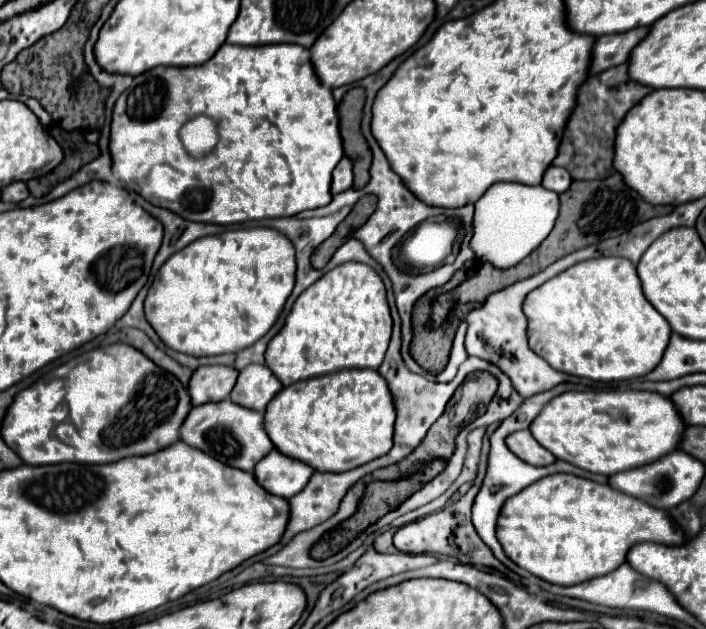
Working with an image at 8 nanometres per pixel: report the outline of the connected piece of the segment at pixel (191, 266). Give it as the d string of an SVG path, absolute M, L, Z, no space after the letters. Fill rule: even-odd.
M242 228L228 230L216 236L204 236L192 246L172 254L160 268L154 284L148 290L144 312L162 342L190 356L214 356L240 352L260 340L276 322L292 288L294 288L296 260L292 242L272 228Z

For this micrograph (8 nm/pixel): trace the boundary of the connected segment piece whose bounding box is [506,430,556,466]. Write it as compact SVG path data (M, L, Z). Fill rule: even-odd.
M520 430L516 434L510 434L506 438L508 442L508 448L518 456L522 458L524 462L530 462L534 466L548 466L548 464L554 464L556 458L552 452L548 452L534 436L530 430Z

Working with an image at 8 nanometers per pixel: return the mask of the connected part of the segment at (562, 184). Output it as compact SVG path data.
M550 166L550 168L546 170L546 174L544 174L542 186L548 188L548 190L552 190L552 192L556 192L556 194L562 194L562 192L568 190L570 182L572 182L572 178L570 178L570 174L568 174L564 168L560 168L560 166Z

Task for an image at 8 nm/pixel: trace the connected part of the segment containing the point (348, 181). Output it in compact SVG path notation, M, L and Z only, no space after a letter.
M344 156L338 166L334 168L334 180L332 180L332 194L340 194L348 188L352 188L352 160Z

